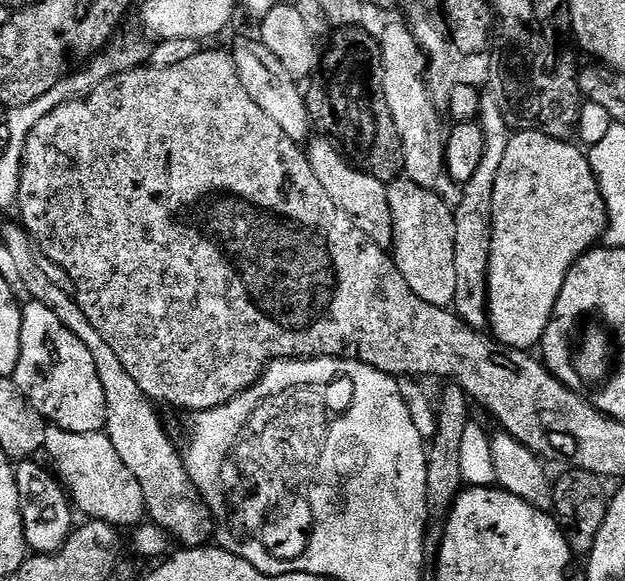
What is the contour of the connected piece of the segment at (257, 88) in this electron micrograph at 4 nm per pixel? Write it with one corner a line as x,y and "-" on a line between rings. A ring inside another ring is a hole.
254,37
237,39
234,46
231,46
231,53
246,93
273,122
277,123
277,126
281,127
281,130
285,131
290,140
298,144
304,143
310,137
309,130
313,128
313,118
308,101
305,96
301,96
300,85
295,78
288,77
280,60
263,45
262,41

